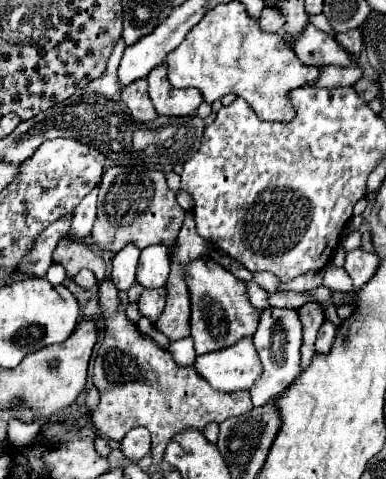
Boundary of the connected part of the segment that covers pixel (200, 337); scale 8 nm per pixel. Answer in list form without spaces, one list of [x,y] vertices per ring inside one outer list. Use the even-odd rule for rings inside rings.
[[[199,256],[199,260],[187,264],[185,268],[187,290],[191,296],[191,338],[195,342],[197,354],[215,352],[235,344],[245,336],[253,336],[259,324],[259,310],[251,306],[247,298],[245,282],[237,280],[221,264],[213,262],[209,256]]]

